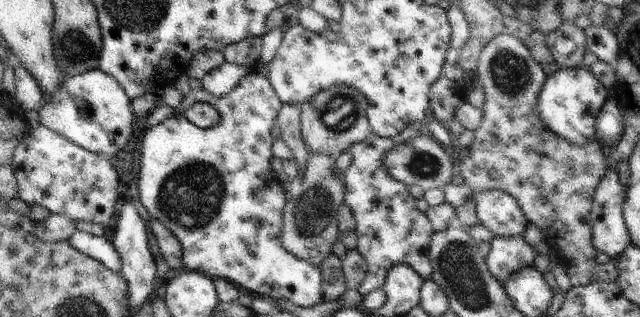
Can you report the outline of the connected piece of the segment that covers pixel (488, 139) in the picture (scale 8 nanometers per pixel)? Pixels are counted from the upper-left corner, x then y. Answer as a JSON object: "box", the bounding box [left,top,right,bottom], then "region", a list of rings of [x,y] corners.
{"box":[458,33,618,287],"region":[[[502,33],[486,44],[479,56],[477,78],[485,90],[485,103],[482,108],[484,114],[482,115],[480,126],[478,126],[476,130],[473,130],[474,140],[472,140],[472,143],[468,147],[469,151],[466,154],[459,154],[460,166],[458,166],[458,170],[460,170],[460,174],[465,180],[464,184],[468,185],[474,193],[498,189],[499,191],[511,194],[520,203],[529,222],[535,224],[547,236],[550,247],[554,247],[554,252],[556,252],[557,259],[555,262],[565,266],[570,277],[570,284],[573,287],[585,287],[596,281],[614,283],[618,276],[615,262],[611,260],[609,263],[599,264],[595,261],[598,250],[596,250],[593,245],[593,228],[592,223],[589,221],[596,189],[599,187],[600,181],[604,178],[606,171],[610,167],[606,164],[607,158],[602,151],[603,146],[597,140],[587,146],[570,144],[565,138],[556,135],[555,132],[550,131],[545,125],[540,113],[537,111],[537,98],[548,76],[544,72],[542,65],[536,62],[536,59],[532,56],[528,47],[517,36]]]}

